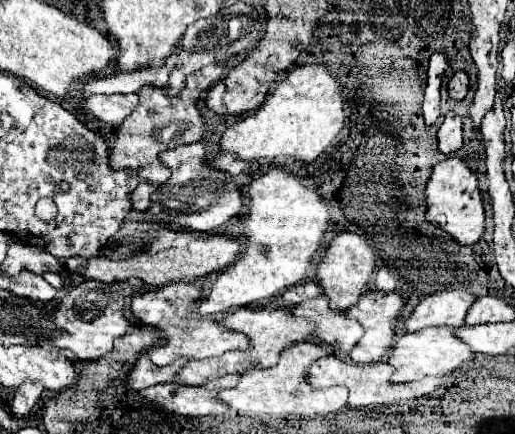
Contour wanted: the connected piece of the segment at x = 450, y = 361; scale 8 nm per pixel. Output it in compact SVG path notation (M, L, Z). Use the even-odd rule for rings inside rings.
M426 327L416 333L406 333L398 339L394 345L388 363L394 365L394 375L392 381L396 383L408 383L408 381L418 381L424 377L442 377L446 375L448 367L456 367L462 361L474 359L474 351L464 343L458 341L456 329L450 327Z

